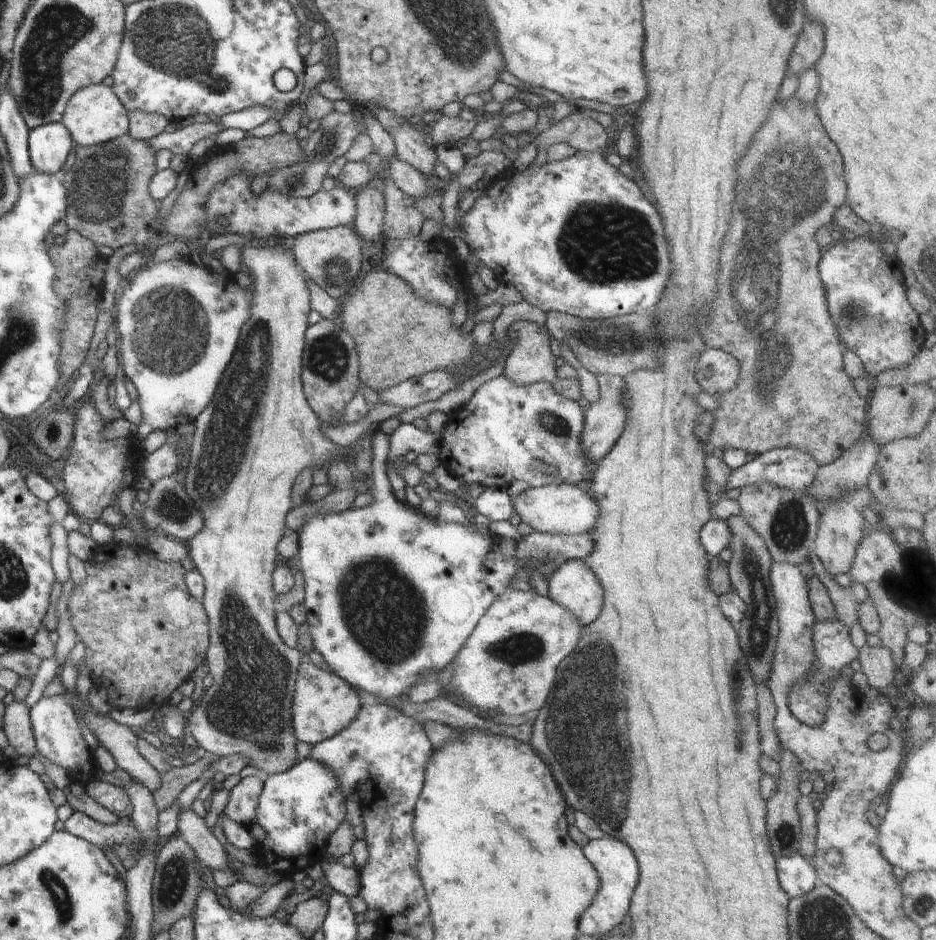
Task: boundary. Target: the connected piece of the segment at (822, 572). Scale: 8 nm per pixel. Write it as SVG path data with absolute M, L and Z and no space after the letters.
M811 555L810 561L813 564L814 574L822 582L828 596L834 605L834 611L836 611L837 619L844 624L844 627L851 631L852 627L858 622L858 611L856 602L853 600L852 592L849 588L841 586L836 582L833 576L828 574L828 571L824 568L822 561L816 556Z

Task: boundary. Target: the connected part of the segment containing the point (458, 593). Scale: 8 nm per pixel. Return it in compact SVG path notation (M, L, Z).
M379 428L371 436L371 478L374 482L374 488L370 491L373 496L372 503L361 509L349 509L338 514L322 515L322 511L319 511L318 515L311 515L298 532L299 549L297 554L300 559L301 573L305 580L303 605L307 612L307 625L313 640L313 648L322 654L322 658L330 666L332 673L336 673L358 692L372 694L381 699L407 696L409 688L424 673L440 672L445 666L448 666L464 646L466 638L472 634L478 621L486 614L494 599L498 598L499 594L508 588L512 578L519 577L527 580L530 569L538 569L539 573L544 573L548 578L553 570L558 568L555 559L539 559L538 563L520 563L515 556L503 556L500 551L499 538L496 534L490 536L479 534L471 524L465 524L465 526L458 523L439 524L436 519L427 517L422 511L414 509L404 502L397 501L386 475L390 441L391 435Z

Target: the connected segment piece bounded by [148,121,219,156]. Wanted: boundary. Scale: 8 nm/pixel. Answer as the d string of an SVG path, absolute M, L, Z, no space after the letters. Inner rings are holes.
M212 121L193 123L178 129L176 132L162 132L148 142L155 148L155 152L160 149L168 149L172 154L185 156L202 137L216 135L218 129Z

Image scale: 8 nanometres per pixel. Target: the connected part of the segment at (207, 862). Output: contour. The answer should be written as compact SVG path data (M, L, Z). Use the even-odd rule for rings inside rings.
M191 808L184 809L177 818L178 834L186 839L198 856L199 862L209 872L228 867L228 857L223 844Z

